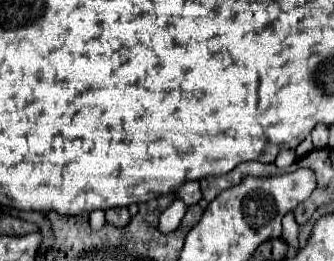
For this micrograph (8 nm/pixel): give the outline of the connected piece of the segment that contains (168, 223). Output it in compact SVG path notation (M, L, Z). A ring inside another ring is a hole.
M175 199L175 201L161 213L161 217L159 217L159 231L161 231L161 233L171 233L171 231L175 231L175 227L179 227L185 211L187 211L185 203L179 201L179 199Z

